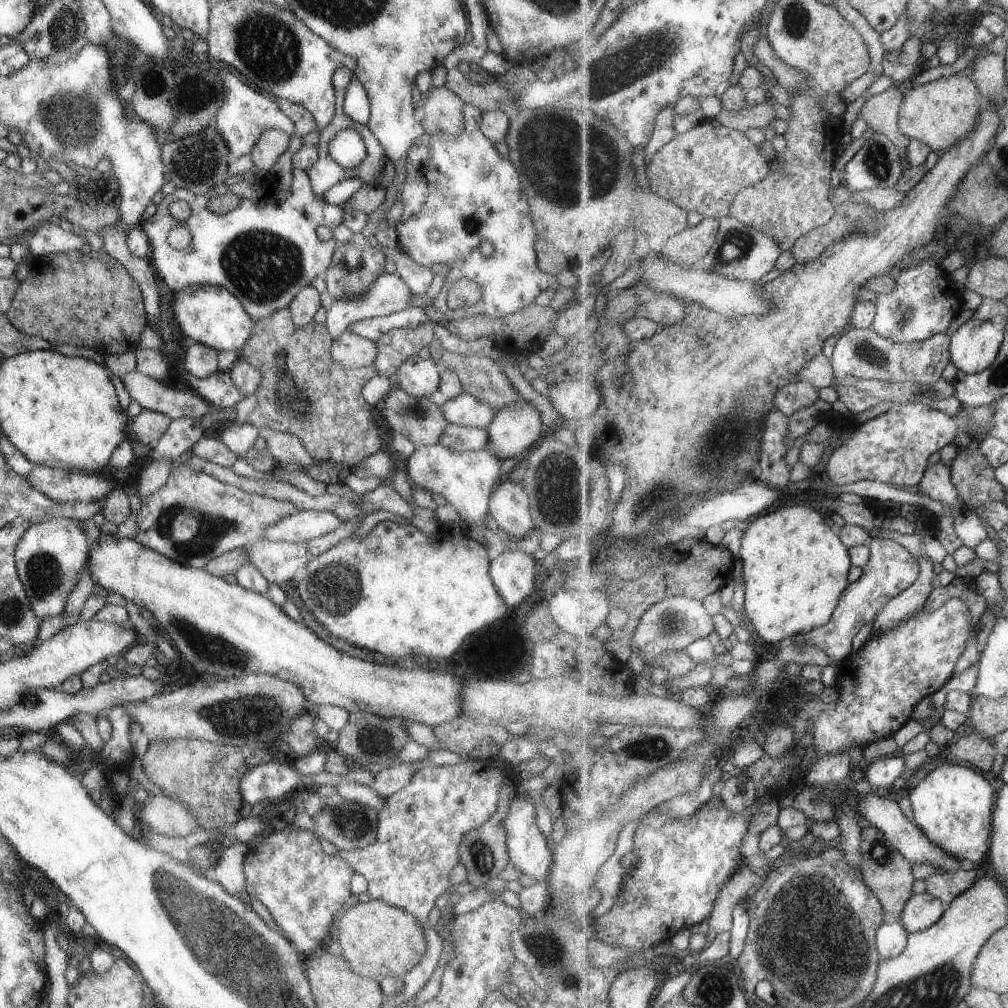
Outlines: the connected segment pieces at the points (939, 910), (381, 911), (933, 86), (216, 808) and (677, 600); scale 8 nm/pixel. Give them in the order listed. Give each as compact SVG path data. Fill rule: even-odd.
M929 891L914 894L902 914L903 924L910 932L925 930L941 920L949 906Z
M369 899L367 902L358 902L339 914L336 925L340 956L355 974L362 977L377 981L384 977L402 977L426 951L424 928L413 915L400 908L377 899Z
M949 75L906 90L899 126L901 132L911 139L923 141L934 152L945 152L977 128L982 108L983 102L976 81L971 76Z
M181 737L172 738L172 739L161 739L156 741L148 741L147 748L145 749L145 752L138 758L139 760L136 760L138 762L145 774L145 776L153 782L159 790L161 790L162 794L175 801L181 801L194 815L197 819L197 828L203 828L205 829L205 832L217 832L217 828L221 828L223 826L227 826L229 824L233 824L238 820L238 810L242 806L242 798L240 795L240 780L243 774L247 772L248 768L251 768L252 766L261 764L263 762L269 762L273 758L273 749L269 747L263 747L263 746L249 746L249 745L243 745L240 747L234 747L231 745L220 745L217 743L212 743L209 741L204 741L201 739L184 739Z
M676 596L671 599L665 599L661 603L653 605L640 619L633 632L632 646L642 650L643 657L658 657L665 652L672 650L687 651L688 646L696 640L704 639L715 632L715 622L712 615L707 613L699 599L691 599L690 596Z

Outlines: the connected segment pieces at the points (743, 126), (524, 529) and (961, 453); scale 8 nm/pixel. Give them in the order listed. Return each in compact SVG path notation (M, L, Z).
M772 101L760 105L747 106L741 112L736 113L722 109L715 116L715 119L721 124L741 132L747 132L749 128L765 130L765 128L769 128L773 124L775 118L777 118L777 114L775 114L775 106L773 106Z
M501 482L489 495L487 513L512 541L533 532L528 496L521 483Z
M972 445L958 450L951 464L952 481L969 511L977 511L991 501L1001 502L1007 496L1007 489L997 480L996 469Z

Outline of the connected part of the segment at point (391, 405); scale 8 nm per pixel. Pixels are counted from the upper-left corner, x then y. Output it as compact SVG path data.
M392 386L390 391L384 396L380 403L379 414L385 418L387 426L391 430L407 437L407 440L413 444L414 448L437 443L437 439L447 424L441 416L440 406L435 405L427 397L415 398L404 393L397 386Z

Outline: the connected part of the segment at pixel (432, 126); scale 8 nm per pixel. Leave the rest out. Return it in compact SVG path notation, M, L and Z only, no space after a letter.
M432 86L425 102L423 102L423 106L421 106L421 112L423 112L424 117L420 124L427 136L431 136L435 131L443 131L450 137L456 137L462 131L462 110L464 104L456 94L453 94L445 87Z

